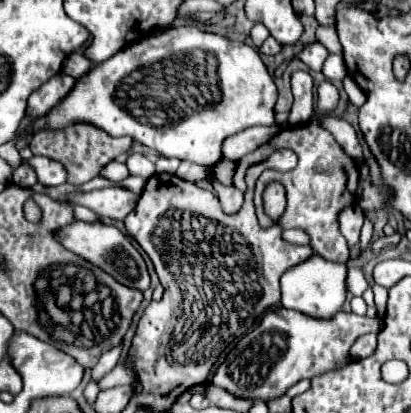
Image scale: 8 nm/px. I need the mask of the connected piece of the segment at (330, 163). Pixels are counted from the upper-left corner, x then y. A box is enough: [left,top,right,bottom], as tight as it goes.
[233,122,359,264]

